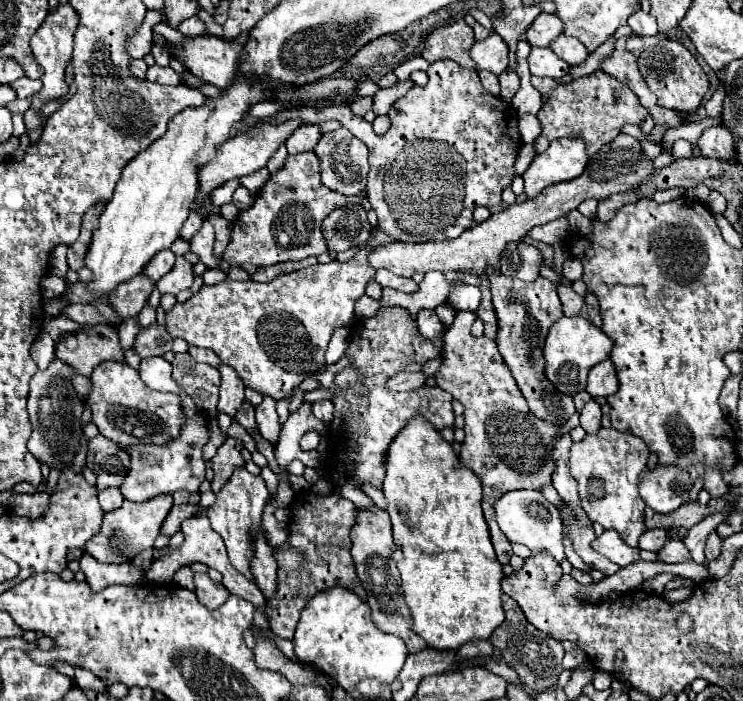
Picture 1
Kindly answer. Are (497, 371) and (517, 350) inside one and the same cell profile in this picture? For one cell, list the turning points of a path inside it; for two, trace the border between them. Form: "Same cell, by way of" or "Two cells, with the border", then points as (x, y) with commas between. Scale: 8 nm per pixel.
Two cells, with the border (495, 340), (505, 365), (509, 367), (518, 388), (521, 390), (522, 396), (527, 400), (529, 409), (533, 413)

